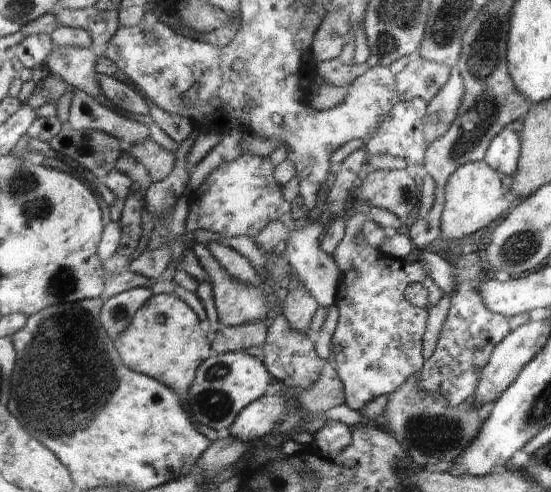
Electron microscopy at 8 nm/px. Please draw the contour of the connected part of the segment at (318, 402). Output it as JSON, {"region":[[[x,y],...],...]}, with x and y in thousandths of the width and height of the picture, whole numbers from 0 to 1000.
{"region":[[[592,738],[579,768],[568,776],[564,789],[543,791],[539,809],[554,837],[572,841],[588,839],[603,829],[623,823],[626,801],[623,780],[606,752],[606,744]]]}

